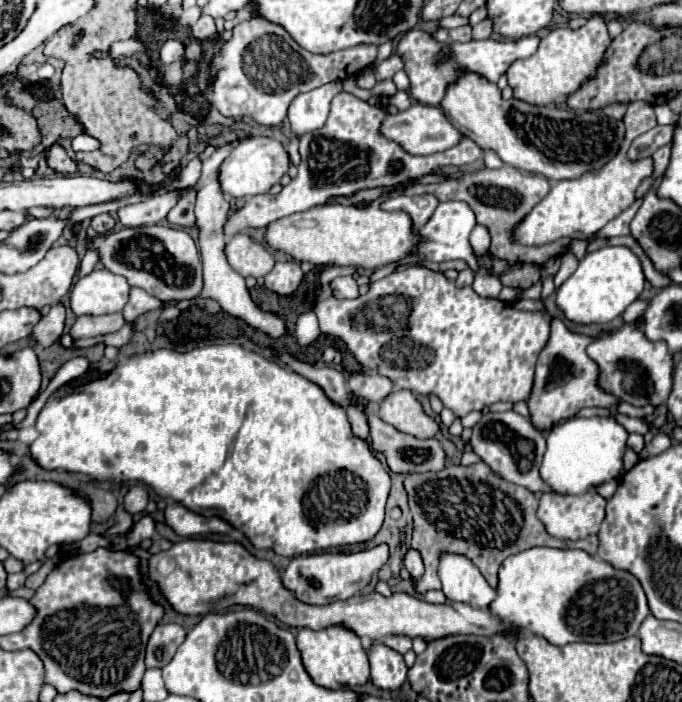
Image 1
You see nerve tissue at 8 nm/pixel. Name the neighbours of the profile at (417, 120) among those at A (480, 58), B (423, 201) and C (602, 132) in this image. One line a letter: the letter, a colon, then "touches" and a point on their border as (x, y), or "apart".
A: touches (426, 104)
B: apart
C: touches (449, 121)

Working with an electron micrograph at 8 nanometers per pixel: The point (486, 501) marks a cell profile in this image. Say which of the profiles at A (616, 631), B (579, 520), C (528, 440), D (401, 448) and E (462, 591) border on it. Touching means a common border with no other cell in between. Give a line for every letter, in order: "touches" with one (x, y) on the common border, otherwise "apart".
A: touches (540, 546)
B: touches (554, 536)
C: touches (506, 479)
D: touches (427, 471)
E: touches (465, 556)

